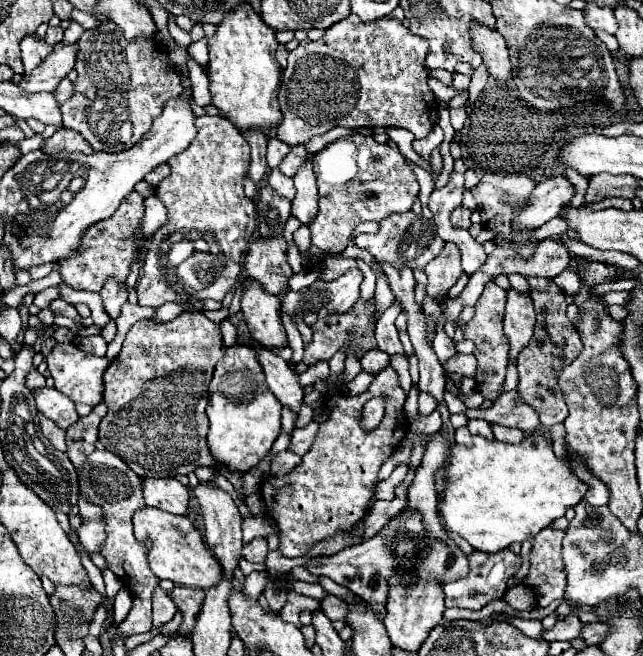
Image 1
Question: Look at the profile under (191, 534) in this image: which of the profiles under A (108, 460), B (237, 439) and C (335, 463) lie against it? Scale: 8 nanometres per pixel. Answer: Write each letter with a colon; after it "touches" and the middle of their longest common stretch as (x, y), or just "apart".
A: touches (144, 540)
B: apart
C: apart

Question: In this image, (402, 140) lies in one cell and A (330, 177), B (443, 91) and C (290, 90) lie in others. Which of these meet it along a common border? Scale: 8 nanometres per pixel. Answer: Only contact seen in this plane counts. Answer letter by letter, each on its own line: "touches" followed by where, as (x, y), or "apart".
A: touches (402, 154)
B: apart
C: touches (404, 129)

